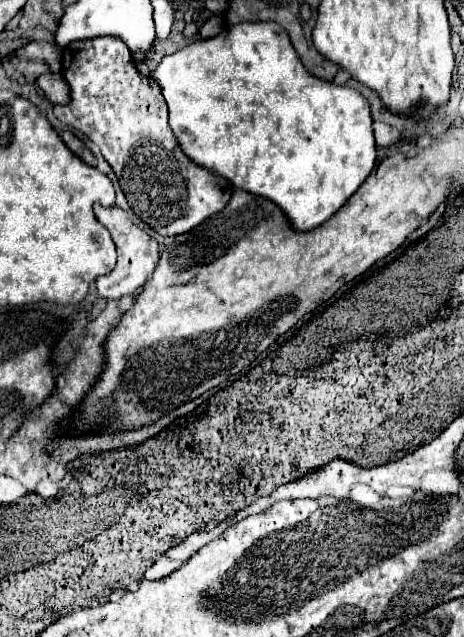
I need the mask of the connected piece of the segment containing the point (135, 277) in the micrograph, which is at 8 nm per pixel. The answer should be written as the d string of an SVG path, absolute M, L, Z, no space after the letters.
M94 204L94 214L96 218L110 230L112 234L112 240L116 244L116 250L118 250L118 262L116 266L104 274L104 276L98 276L96 280L96 288L98 288L98 294L102 298L108 298L108 300L120 300L122 296L126 294L134 294L138 288L144 286L144 282L152 276L156 264L158 264L158 258L160 258L160 252L158 252L158 242L154 238L150 238L146 234L146 230L138 228L130 218L128 214L118 208L116 204L114 206L102 206L102 204Z

